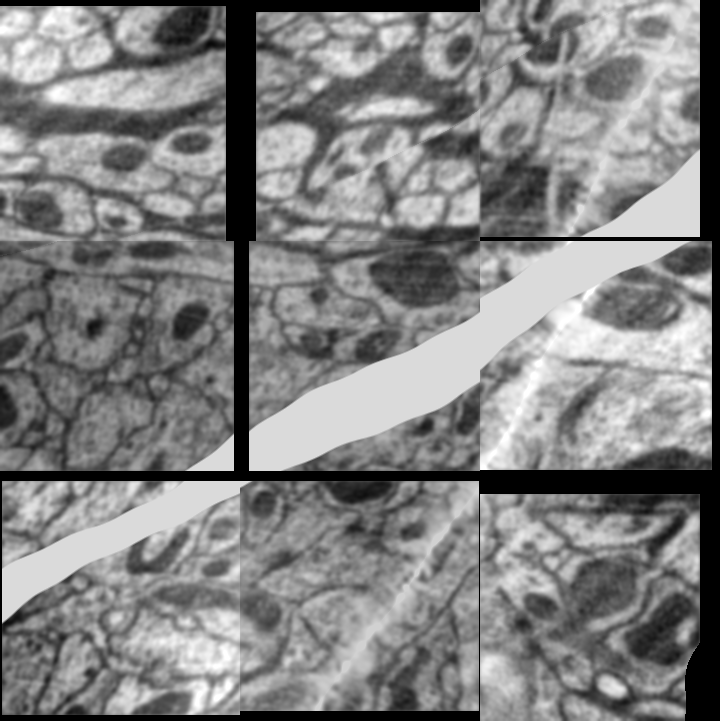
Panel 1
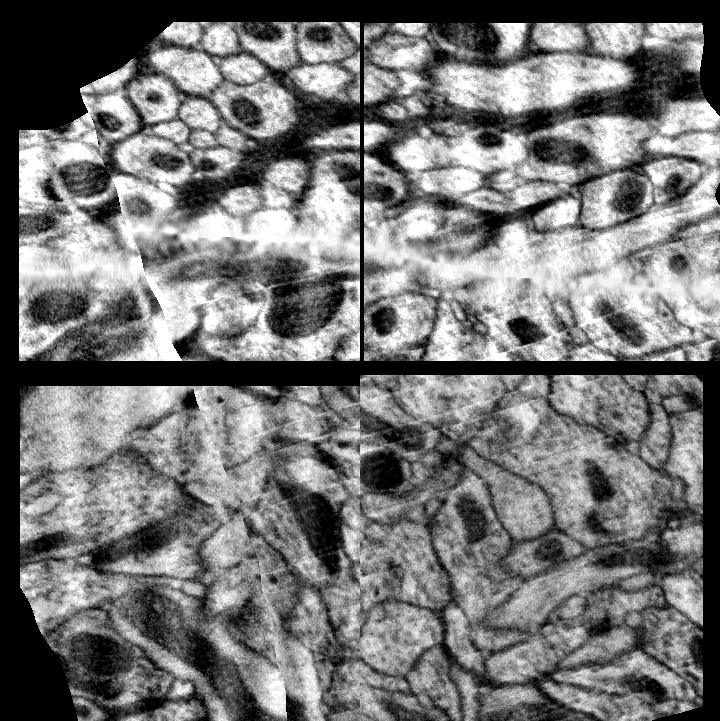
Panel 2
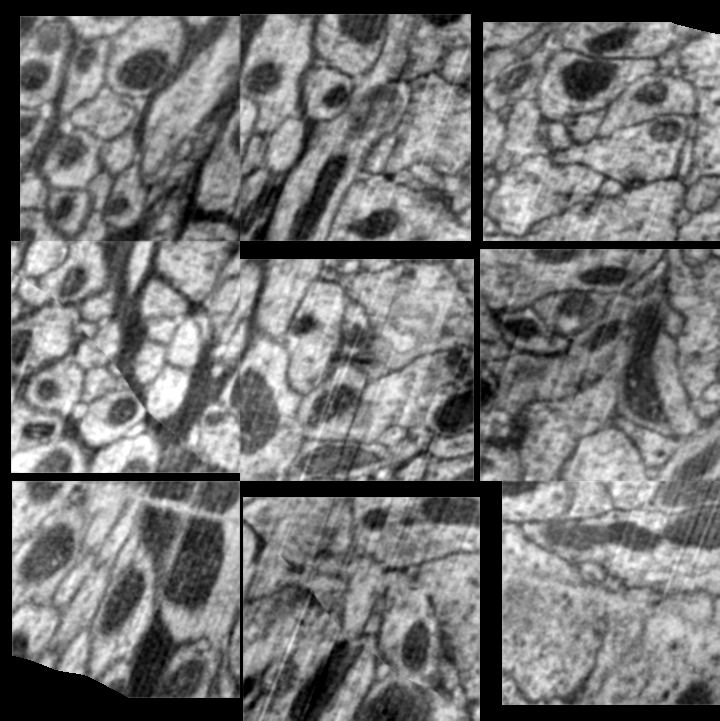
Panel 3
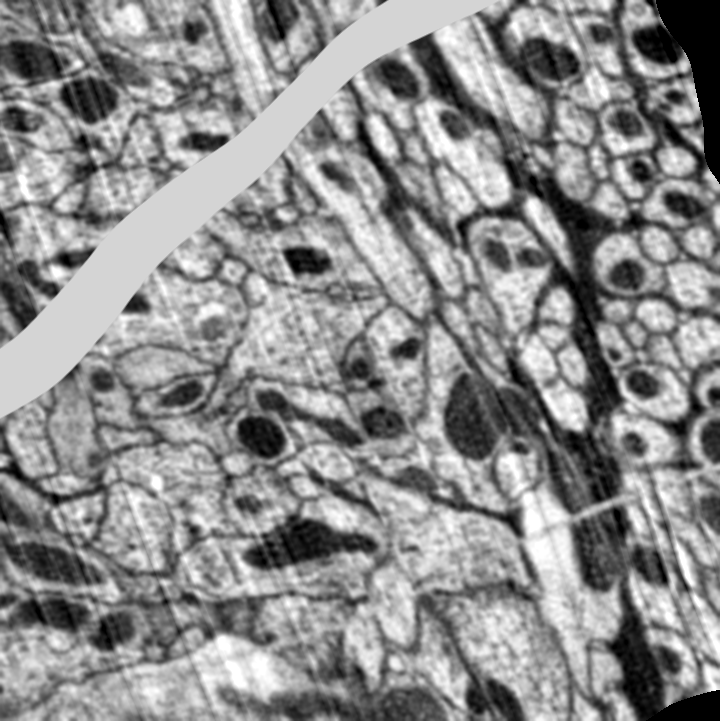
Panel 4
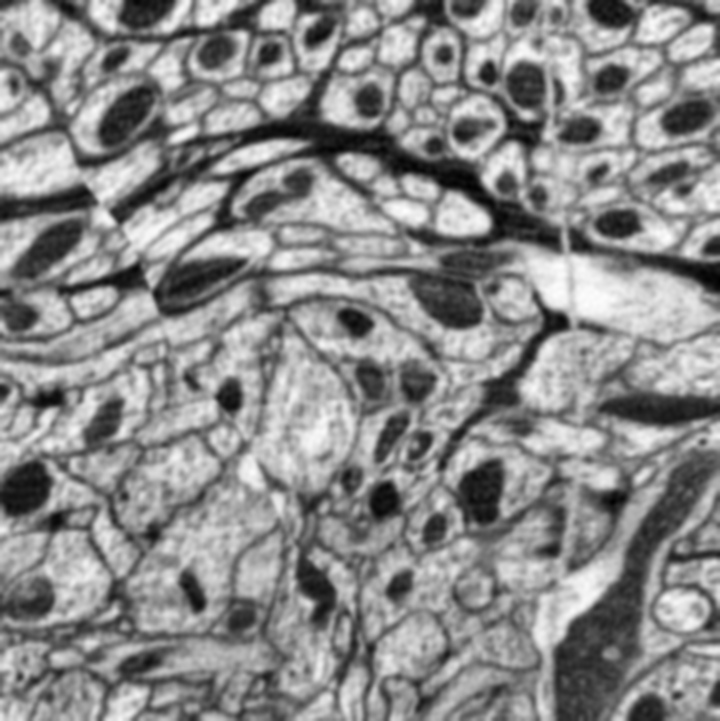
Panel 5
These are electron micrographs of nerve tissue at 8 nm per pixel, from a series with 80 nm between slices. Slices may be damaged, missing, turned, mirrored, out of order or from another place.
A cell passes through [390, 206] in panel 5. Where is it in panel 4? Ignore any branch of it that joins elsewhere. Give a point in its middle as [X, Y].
[540, 365]

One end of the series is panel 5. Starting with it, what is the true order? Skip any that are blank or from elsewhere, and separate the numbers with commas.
5, 2, 4, 1, 3

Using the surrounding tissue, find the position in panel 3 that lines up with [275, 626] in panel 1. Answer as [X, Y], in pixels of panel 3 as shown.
[645, 414]

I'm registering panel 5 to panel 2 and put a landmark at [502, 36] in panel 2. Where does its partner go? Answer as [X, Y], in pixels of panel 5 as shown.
[99, 129]

